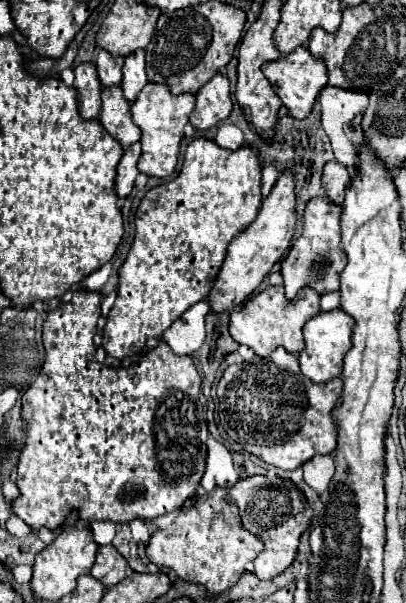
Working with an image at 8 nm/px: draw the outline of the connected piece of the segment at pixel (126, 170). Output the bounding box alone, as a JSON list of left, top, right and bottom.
[116,142,140,198]

